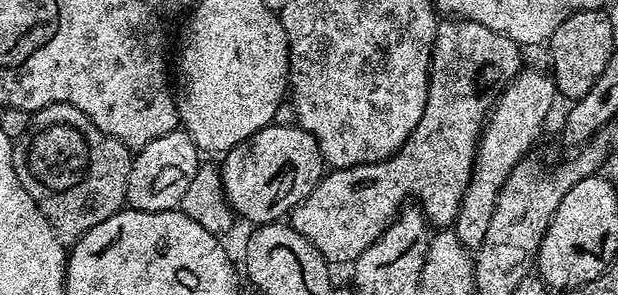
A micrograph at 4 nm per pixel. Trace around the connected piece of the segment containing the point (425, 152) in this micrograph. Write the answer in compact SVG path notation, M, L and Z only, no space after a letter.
M463 18L441 19L436 25L436 37L432 43L426 108L410 138L388 160L338 168L321 176L313 186L312 193L292 209L292 228L314 245L329 265L336 266L351 265L357 260L392 225L392 221L400 215L402 205L408 202L403 200L408 200L411 196L417 200L413 201L423 212L429 225L451 225L460 209L462 194L470 182L472 163L476 160L476 142L484 131L486 113L496 103L496 91L503 90L522 71L520 52L521 45L516 44L504 32L490 30L490 26L482 26Z

